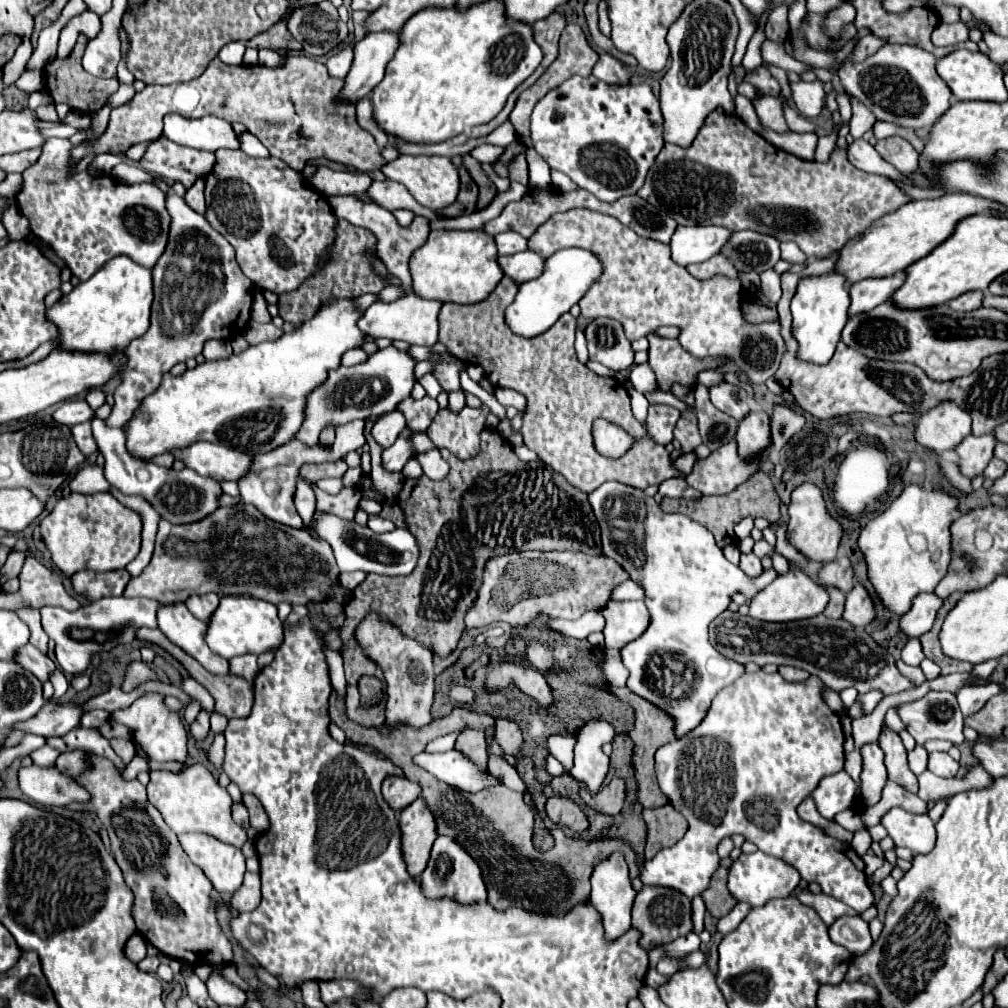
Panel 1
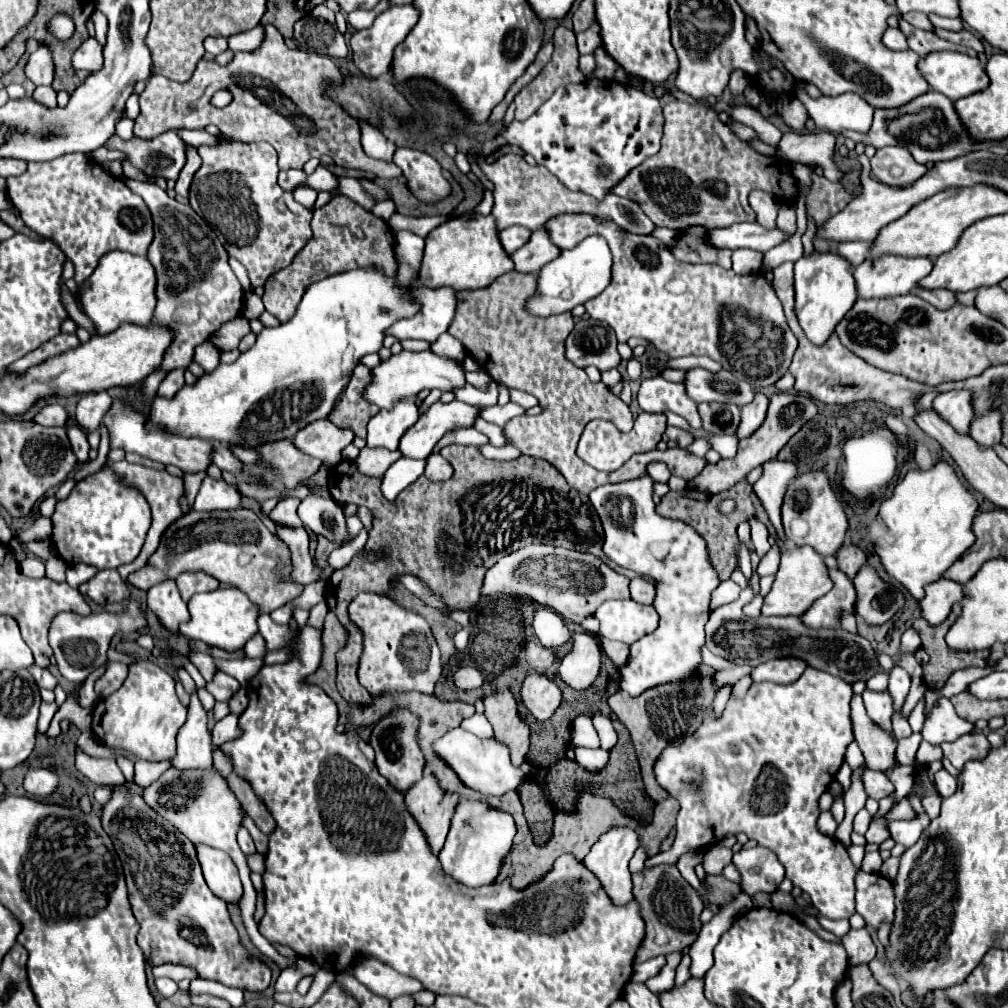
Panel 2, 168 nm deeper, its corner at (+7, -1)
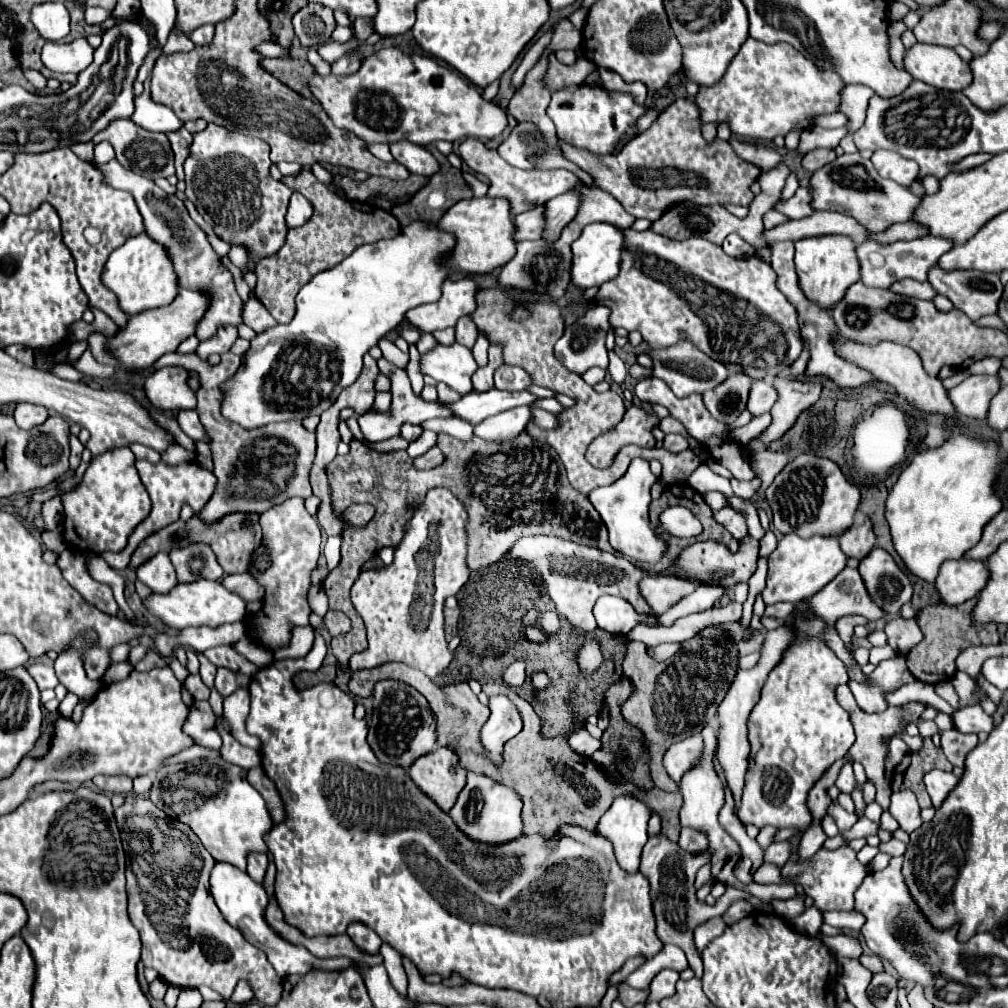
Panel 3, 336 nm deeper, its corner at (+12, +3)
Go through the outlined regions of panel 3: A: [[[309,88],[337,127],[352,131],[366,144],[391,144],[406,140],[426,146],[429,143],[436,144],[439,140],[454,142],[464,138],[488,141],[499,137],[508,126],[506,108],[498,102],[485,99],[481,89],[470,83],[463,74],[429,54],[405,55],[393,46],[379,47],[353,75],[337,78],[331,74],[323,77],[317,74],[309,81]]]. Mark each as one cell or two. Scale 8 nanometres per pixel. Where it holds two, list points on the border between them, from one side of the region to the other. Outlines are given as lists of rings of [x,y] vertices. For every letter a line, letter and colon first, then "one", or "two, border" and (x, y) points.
A: one

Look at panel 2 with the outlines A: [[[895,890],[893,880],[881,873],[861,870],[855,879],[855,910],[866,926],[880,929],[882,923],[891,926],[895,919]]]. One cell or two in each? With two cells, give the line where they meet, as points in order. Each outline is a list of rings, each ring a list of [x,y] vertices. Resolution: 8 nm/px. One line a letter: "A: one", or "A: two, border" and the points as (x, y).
A: one

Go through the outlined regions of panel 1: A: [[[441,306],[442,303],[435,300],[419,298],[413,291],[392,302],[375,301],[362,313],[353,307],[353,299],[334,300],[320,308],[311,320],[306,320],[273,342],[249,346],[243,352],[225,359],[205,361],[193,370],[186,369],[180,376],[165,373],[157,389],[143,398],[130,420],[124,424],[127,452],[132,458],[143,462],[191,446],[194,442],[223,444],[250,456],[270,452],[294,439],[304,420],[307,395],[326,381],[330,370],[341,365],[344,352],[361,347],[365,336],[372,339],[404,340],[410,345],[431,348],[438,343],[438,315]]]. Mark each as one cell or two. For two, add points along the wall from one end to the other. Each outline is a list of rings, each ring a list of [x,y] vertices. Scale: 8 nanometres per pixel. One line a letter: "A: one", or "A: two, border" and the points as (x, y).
A: two, border (361, 313), (356, 321), (356, 325), (364, 336)

